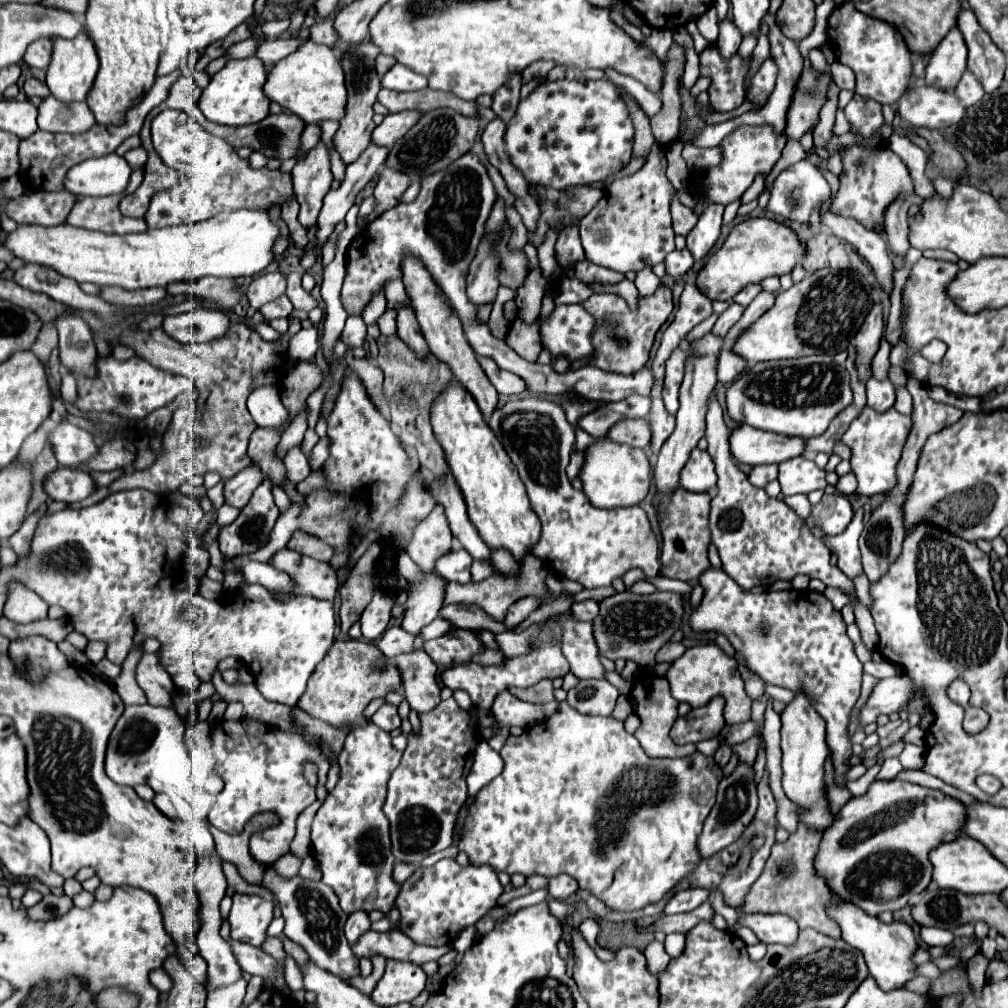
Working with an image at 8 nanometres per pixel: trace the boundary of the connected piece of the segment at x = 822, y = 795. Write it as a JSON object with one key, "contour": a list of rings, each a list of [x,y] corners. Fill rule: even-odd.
{"contour":[[[796,693],[794,699],[780,711],[782,721],[782,789],[790,801],[800,805],[802,817],[808,827],[824,831],[832,823],[832,813],[828,811],[826,801],[826,783],[824,783],[824,761],[828,755],[826,745],[826,723],[812,707],[810,699],[804,693]]]}

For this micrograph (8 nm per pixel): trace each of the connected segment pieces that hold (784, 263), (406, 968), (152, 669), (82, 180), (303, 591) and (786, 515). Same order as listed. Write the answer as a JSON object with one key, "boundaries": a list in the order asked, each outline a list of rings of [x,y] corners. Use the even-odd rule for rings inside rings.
{"boundaries":[[[[746,219],[738,223],[726,237],[724,245],[710,255],[708,263],[696,275],[696,285],[708,299],[732,301],[732,297],[748,283],[760,283],[764,277],[790,273],[804,257],[804,251],[804,245],[800,245],[790,227],[770,219]]],[[[388,961],[382,979],[372,991],[372,1001],[382,1007],[392,1007],[404,1001],[412,1001],[422,993],[426,985],[426,973],[420,965],[404,961]]],[[[148,653],[140,659],[140,663],[136,667],[136,681],[144,689],[148,703],[172,707],[174,683],[156,653]]],[[[110,153],[96,159],[86,159],[64,177],[64,189],[80,197],[106,197],[118,195],[126,189],[130,179],[130,165],[124,157]]],[[[290,549],[274,553],[268,563],[280,571],[286,571],[296,581],[296,589],[292,595],[310,595],[316,599],[332,601],[338,591],[336,569],[332,569],[328,563],[304,557]]],[[[712,397],[708,413],[706,413],[706,439],[708,439],[708,455],[716,463],[716,495],[712,499],[710,511],[710,529],[712,543],[718,549],[722,559],[722,569],[742,587],[752,589],[762,585],[764,589],[772,587],[778,579],[794,579],[804,573],[808,577],[820,579],[828,587],[842,587],[844,591],[854,591],[854,583],[840,573],[838,567],[832,567],[830,553],[824,549],[824,543],[814,539],[808,525],[800,521],[800,517],[784,503],[774,497],[768,497],[764,489],[750,485],[748,477],[734,463],[728,449],[728,427],[722,417],[722,407],[718,399]]]]}

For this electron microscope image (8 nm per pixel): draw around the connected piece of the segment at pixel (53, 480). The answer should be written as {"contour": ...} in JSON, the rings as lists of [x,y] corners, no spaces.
{"contour":[[[58,467],[44,481],[44,491],[54,501],[64,501],[64,503],[82,501],[94,489],[96,489],[96,485],[86,471],[70,469],[70,467]]]}

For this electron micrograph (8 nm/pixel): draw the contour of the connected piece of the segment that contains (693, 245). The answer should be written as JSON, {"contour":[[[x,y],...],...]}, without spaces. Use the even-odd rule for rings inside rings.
{"contour":[[[710,203],[704,209],[704,213],[698,215],[698,223],[694,225],[692,233],[688,233],[686,247],[692,251],[696,261],[700,261],[718,241],[722,227],[722,213],[724,213],[724,205]]]}

